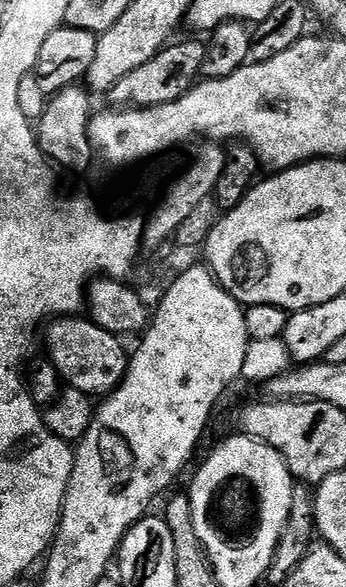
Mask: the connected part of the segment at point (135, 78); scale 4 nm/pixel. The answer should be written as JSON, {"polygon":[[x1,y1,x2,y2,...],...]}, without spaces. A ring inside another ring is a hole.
{"polygon":[[203,40,178,41,165,45,161,53,150,59,150,63,142,63,141,67,120,79,108,94,113,106,149,109,162,103,174,103,174,99,191,91,192,86,197,84,206,59,206,45]]}

